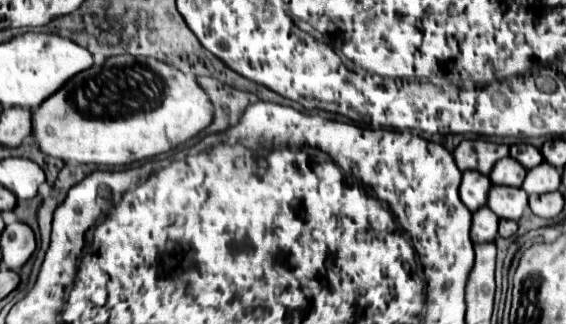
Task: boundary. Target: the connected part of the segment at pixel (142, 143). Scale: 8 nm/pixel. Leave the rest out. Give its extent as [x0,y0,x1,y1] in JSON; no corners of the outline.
[34,56,214,166]

